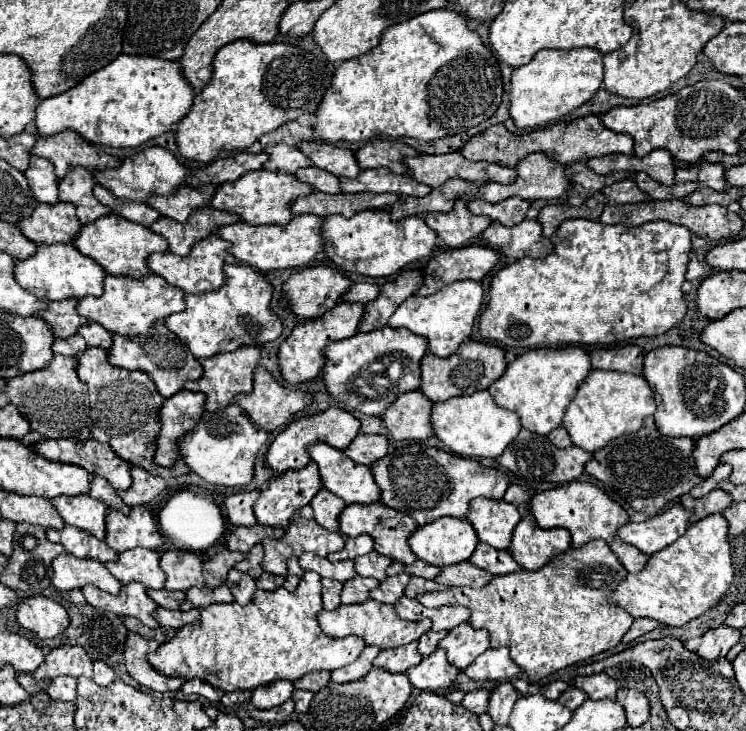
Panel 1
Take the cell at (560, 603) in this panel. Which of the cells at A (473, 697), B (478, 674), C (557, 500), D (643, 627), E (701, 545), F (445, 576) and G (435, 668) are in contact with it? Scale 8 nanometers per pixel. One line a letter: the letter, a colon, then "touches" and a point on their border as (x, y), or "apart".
A: apart
B: touches (509, 656)
C: touches (607, 546)
D: touches (627, 629)
E: touches (619, 606)
F: touches (470, 586)
G: apart

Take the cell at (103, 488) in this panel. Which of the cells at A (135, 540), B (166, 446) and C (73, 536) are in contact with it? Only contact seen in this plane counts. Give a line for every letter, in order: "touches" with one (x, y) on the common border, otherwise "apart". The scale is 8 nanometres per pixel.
A: touches (120, 511)
B: apart
C: apart

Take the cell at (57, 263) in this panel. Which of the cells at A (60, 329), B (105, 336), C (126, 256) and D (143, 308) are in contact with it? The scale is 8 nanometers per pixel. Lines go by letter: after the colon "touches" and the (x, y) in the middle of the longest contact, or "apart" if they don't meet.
A: touches (62, 299)
B: apart
C: touches (89, 258)
D: touches (96, 296)

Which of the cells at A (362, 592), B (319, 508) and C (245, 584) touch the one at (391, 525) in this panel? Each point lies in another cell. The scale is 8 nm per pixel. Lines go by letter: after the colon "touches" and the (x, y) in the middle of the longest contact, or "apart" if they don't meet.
A: apart
B: touches (338, 517)
C: apart

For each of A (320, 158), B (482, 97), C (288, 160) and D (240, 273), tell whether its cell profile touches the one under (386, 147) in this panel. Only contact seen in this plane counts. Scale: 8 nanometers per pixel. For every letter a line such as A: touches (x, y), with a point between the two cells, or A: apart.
A: touches (356, 161)
B: touches (382, 137)
C: apart
D: apart

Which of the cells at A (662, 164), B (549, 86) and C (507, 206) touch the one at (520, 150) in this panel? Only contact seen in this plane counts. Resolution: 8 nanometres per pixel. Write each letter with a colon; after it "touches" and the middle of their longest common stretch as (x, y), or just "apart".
A: touches (610, 154)
B: touches (544, 126)
C: apart

